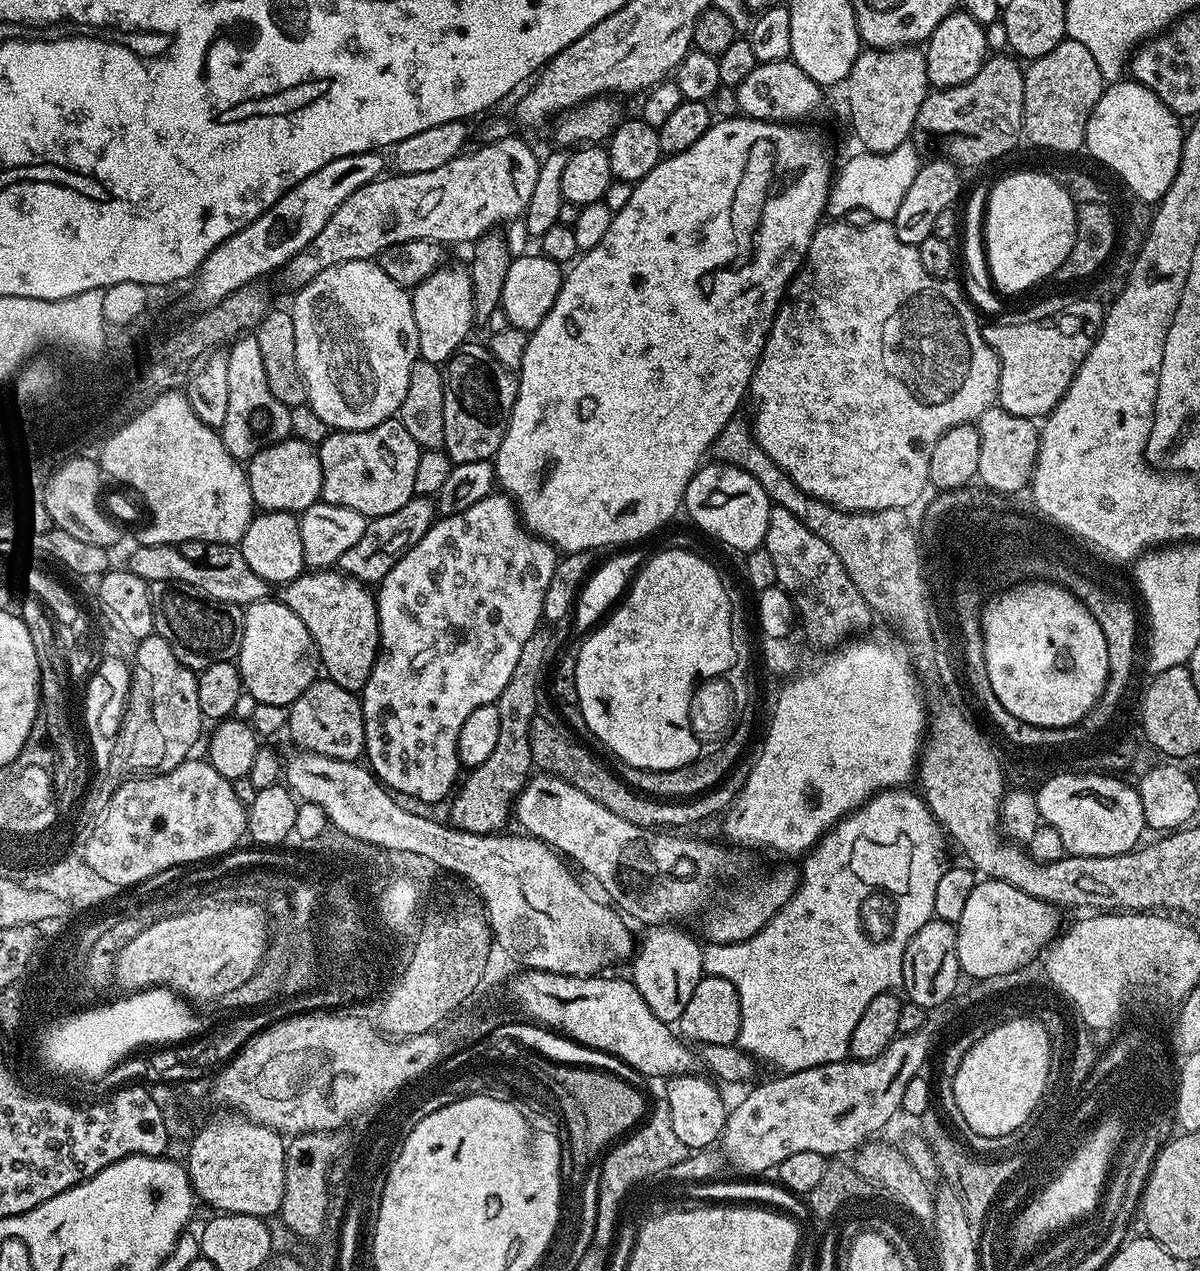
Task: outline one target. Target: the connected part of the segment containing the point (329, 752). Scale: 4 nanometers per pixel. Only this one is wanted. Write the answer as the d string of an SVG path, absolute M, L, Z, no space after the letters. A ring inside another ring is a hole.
M327 678L316 681L288 709L287 732L303 751L340 761L357 761L364 753L364 705L357 693L338 686Z

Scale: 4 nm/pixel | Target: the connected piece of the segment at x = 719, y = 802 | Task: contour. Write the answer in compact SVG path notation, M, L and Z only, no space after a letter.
M548 715L544 720L531 719L529 732L530 752L532 752L533 765L547 775L562 778L563 781L582 790L584 794L593 798L605 806L606 810L613 811L620 818L625 818L634 825L650 828L653 830L664 830L666 826L672 826L678 830L680 826L690 826L718 812L723 813L731 807L741 789L744 788L746 778L751 772L751 765L745 762L737 765L724 777L715 788L701 793L698 798L688 802L662 802L654 798L648 798L646 794L640 793L629 787L620 779L619 775L612 769L606 768L583 744L581 737L568 728L561 717L556 718Z

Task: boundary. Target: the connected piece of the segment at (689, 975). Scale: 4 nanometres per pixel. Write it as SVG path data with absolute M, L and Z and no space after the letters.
M664 926L659 930L648 930L644 941L640 940L638 951L631 961L632 973L630 979L633 984L656 984L660 980L662 984L662 1006L655 1008L654 1014L665 1022L677 1021L681 1009L676 1004L676 996L680 998L687 995L688 990L698 986L700 979L704 976L702 970L702 954L704 949L701 941L683 932L680 926Z

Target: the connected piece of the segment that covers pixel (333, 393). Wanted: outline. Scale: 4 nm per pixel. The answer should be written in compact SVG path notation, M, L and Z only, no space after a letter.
M375 259L351 260L342 262L338 266L330 266L322 270L306 285L295 293L296 301L290 305L290 311L294 318L294 354L298 360L298 370L306 382L308 391L308 404L322 418L322 422L328 424L329 429L342 432L357 432L358 430L370 430L382 422L393 419L399 413L403 400L406 398L407 386L410 383L411 368L415 366L420 354L418 346L418 322L414 322L413 299L406 288L394 282L393 278L384 274Z

